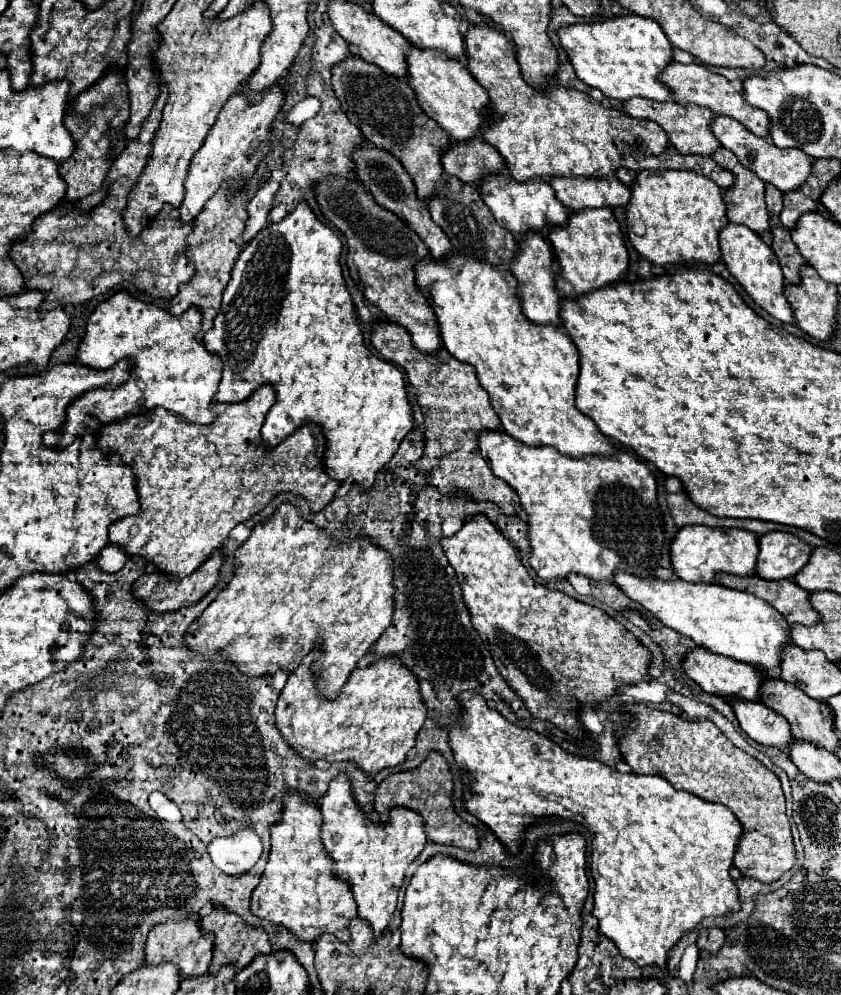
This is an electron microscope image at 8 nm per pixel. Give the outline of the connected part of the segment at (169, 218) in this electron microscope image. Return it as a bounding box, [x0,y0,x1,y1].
[11,84,195,308]

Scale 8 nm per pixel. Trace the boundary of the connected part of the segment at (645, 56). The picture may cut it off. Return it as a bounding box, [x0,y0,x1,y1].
[557,14,673,102]

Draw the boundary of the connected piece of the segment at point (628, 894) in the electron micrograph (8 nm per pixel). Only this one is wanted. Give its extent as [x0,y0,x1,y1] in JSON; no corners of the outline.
[449,694,743,972]

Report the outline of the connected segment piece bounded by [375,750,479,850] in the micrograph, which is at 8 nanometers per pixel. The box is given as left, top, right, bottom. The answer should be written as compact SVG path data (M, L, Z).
M429 752L427 758L413 770L399 772L387 776L375 790L375 810L379 812L379 820L387 820L387 810L391 806L411 806L413 810L419 810L425 820L425 834L429 840L439 844L455 844L467 850L477 850L477 828L469 822L461 820L461 816L455 812L453 804L453 774L449 770L449 764L441 752Z

